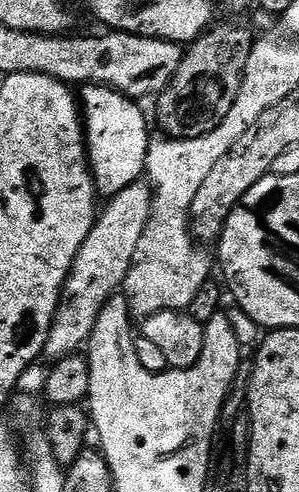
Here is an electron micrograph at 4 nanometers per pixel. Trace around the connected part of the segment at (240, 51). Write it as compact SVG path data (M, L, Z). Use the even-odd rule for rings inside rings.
M216 23L187 46L172 82L155 102L156 117L169 138L181 141L201 137L214 131L214 127L230 115L230 107L234 107L234 99L238 99L242 87L253 44L254 36L246 26Z

